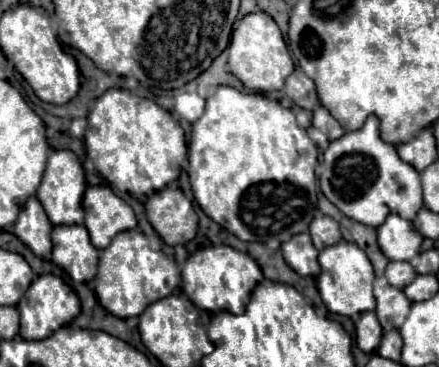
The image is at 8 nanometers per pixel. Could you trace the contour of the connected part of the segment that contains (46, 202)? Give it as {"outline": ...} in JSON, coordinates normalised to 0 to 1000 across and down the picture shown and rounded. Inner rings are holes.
{"outline":[[[123,409],[109,425],[105,463],[96,501],[82,523],[82,540],[91,540],[91,556],[100,561],[114,605],[123,616],[137,610],[187,610],[191,599],[191,572],[187,572],[187,529],[196,518],[196,490],[191,490],[191,463],[178,441],[178,425],[159,409]]]}

